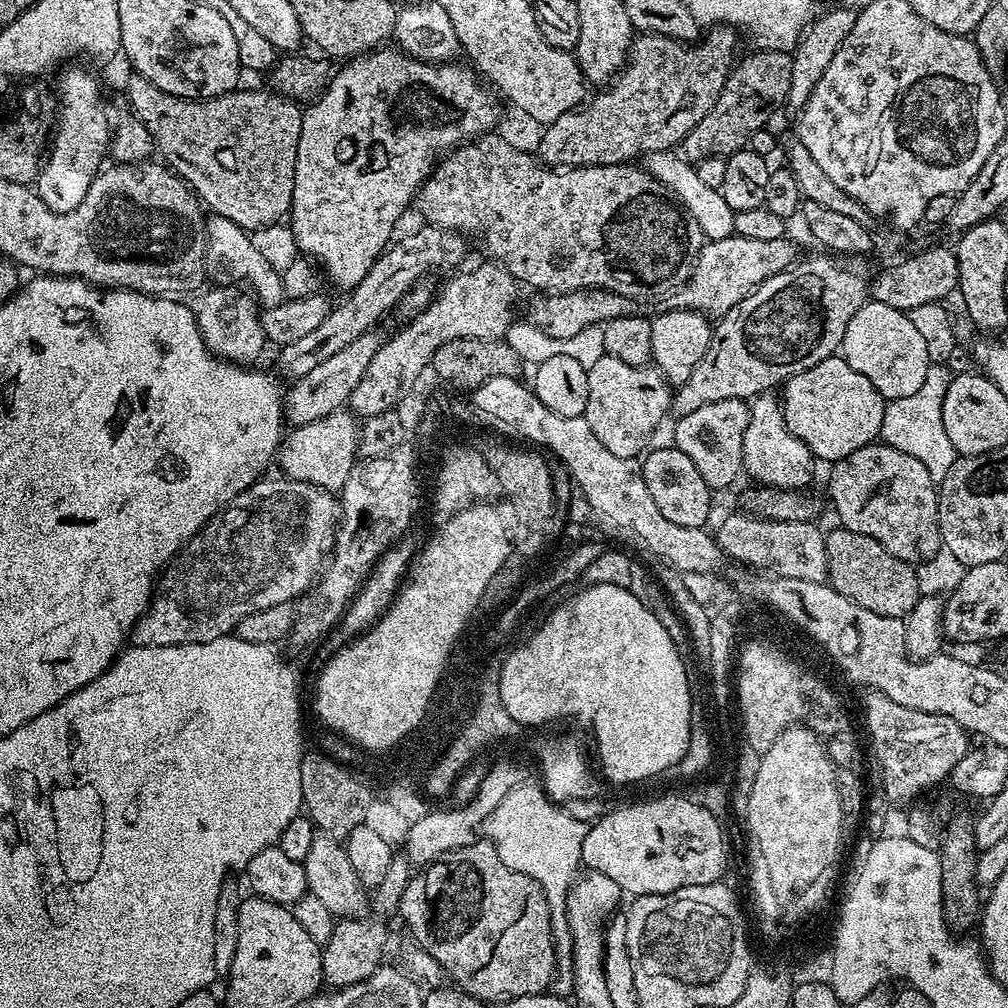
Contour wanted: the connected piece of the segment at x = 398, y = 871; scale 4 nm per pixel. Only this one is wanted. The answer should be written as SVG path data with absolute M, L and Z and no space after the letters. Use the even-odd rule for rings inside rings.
M403 854L393 855L390 862L390 870L386 870L386 878L378 882L374 895L370 900L370 914L363 914L355 918L340 918L336 921L336 929L327 943L322 946L320 957L322 958L322 974L324 984L329 989L345 988L354 986L370 974L374 974L382 966L380 960L384 956L384 947L388 944L388 932L383 920L378 915L384 912L395 913L400 903L400 896L403 892L409 891L410 879L408 880L408 868L410 861Z

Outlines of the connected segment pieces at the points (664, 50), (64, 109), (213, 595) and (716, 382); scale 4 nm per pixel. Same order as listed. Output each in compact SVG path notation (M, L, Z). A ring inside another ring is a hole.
M727 26L709 27L706 35L693 44L653 32L637 35L620 75L601 87L592 101L589 99L583 106L562 114L543 129L539 159L549 168L585 168L595 164L632 162L647 153L667 152L683 145L690 130L706 118L714 102L718 102L718 94L722 94L722 86L734 63L732 47L736 44L736 36L737 29Z
M76 66L63 69L65 72L60 76L60 85L54 88L58 97L58 119L50 136L50 147L40 175L34 181L34 191L55 212L69 212L81 204L82 198L86 198L86 190L90 190L90 182L101 171L104 156L106 160L110 148L110 116L108 120L104 113L100 84L94 73L72 67Z
M261 478L255 480L244 492L240 492L236 497L219 512L196 536L192 537L187 544L181 548L180 553L176 555L175 560L164 569L159 577L158 585L154 590L152 603L149 604L147 612L140 617L140 620L132 628L130 637L133 645L145 648L146 646L182 646L183 644L205 644L214 642L223 636L233 635L236 627L242 618L248 614L255 614L262 610L267 610L270 606L276 606L278 603L290 603L297 599L304 591L311 589L313 585L321 579L320 571L324 568L324 563L328 560L328 555L332 552L332 547L338 544L338 525L342 519L339 499L333 493L324 488L314 486L310 480L290 480L281 478L281 480L268 480Z
M832 254L820 255L824 256L797 259L792 267L774 274L774 278L766 278L750 295L742 298L738 306L715 321L712 341L702 362L698 362L698 366L690 370L690 378L671 393L670 412L673 417L694 414L694 410L702 410L702 406L710 402L751 401L753 396L779 389L794 374L802 374L802 370L810 370L810 366L818 366L818 362L840 352L840 343L846 334L846 326L850 326L850 318L854 318L869 299L870 280L867 275L864 277L862 273L847 268L840 261L843 259Z

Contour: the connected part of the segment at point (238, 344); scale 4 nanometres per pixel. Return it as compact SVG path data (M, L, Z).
M212 286L204 294L205 296L194 304L194 311L196 325L209 352L222 360L241 366L256 362L252 360L259 358L260 351L266 348L266 341L260 321L262 308L255 295L240 286Z

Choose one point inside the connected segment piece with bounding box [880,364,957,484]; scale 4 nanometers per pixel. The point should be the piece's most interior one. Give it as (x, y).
(914, 425)

